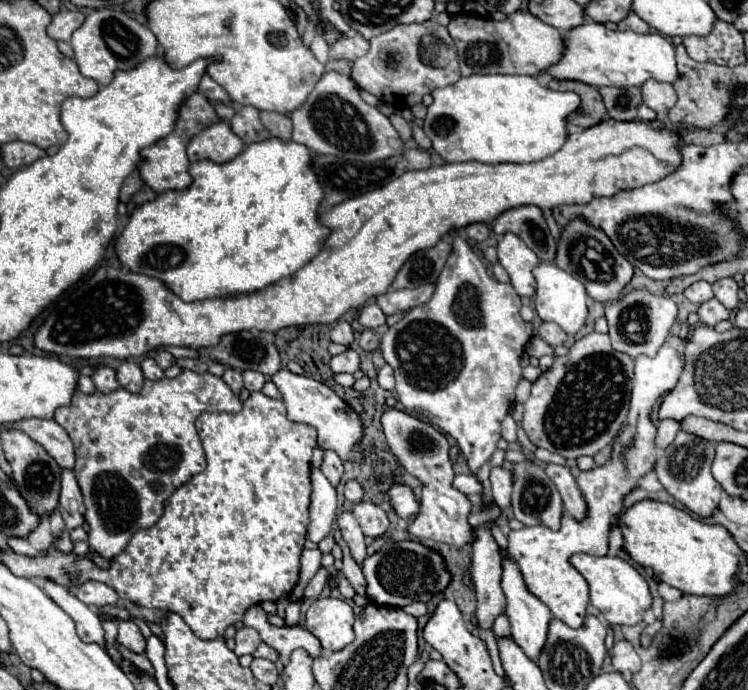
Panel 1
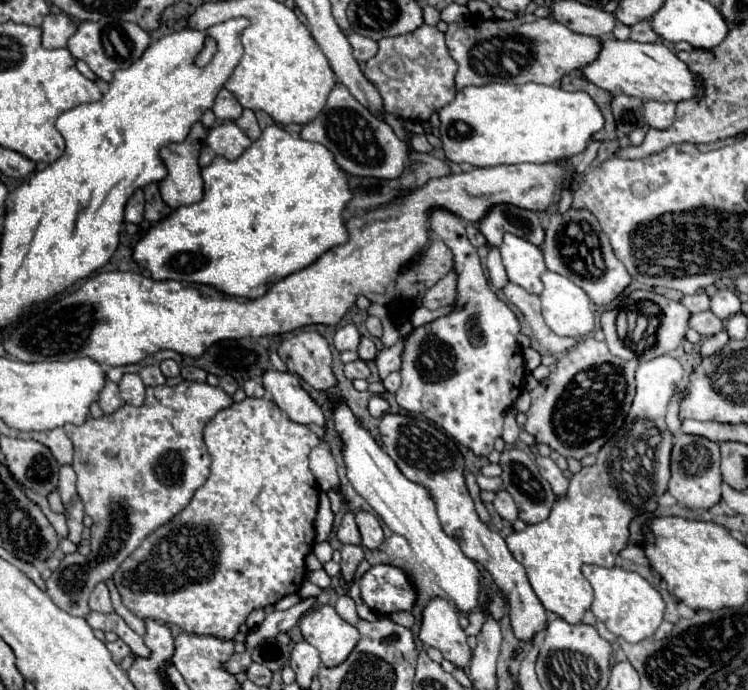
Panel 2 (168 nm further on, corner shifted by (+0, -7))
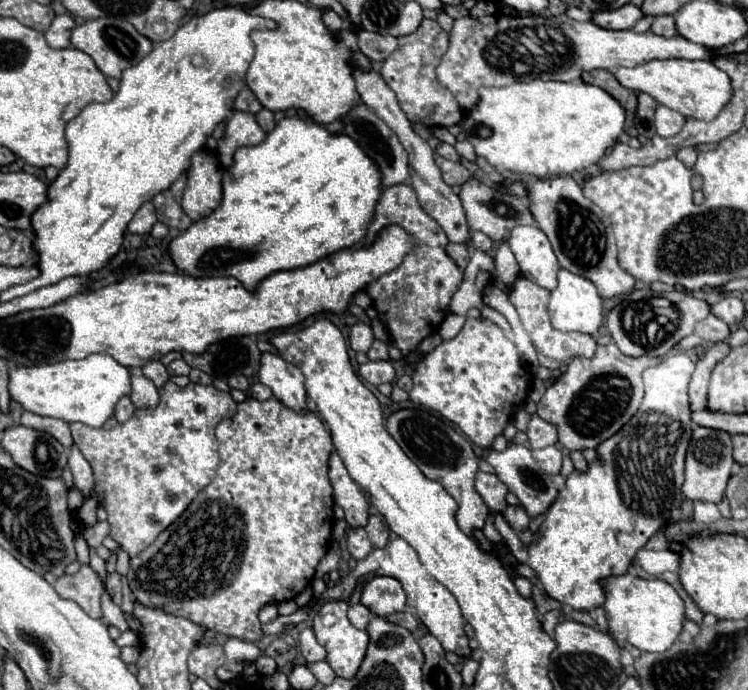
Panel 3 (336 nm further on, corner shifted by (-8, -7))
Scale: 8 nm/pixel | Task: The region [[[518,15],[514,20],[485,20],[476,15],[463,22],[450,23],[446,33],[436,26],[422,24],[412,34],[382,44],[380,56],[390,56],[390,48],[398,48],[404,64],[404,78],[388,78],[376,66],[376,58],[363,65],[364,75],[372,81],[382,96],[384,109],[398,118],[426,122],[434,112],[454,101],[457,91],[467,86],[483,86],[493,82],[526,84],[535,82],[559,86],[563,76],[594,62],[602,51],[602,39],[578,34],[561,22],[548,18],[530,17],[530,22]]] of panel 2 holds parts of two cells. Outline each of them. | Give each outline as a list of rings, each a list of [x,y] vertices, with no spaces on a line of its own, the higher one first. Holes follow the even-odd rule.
[[[476,15],[469,16],[463,22],[450,23],[445,33],[445,44],[450,56],[458,66],[454,82],[457,91],[467,86],[483,86],[493,82],[514,82],[526,84],[535,82],[551,86],[559,86],[563,76],[583,68],[594,62],[602,51],[602,39],[587,34],[578,34],[561,22],[548,18],[530,17],[530,22],[521,20],[526,18],[518,15],[514,20],[485,20]]]
[[[425,23],[406,36],[406,46],[404,46],[404,38],[394,40],[394,46],[390,46],[390,42],[392,40],[382,44],[380,56],[390,56],[390,48],[398,48],[398,54],[402,54],[400,60],[404,64],[404,78],[396,80],[382,74],[380,68],[376,66],[376,58],[363,65],[364,75],[378,87],[386,112],[404,121],[421,123],[429,121],[434,112],[439,113],[443,106],[454,101],[457,94],[454,77],[458,66],[446,47],[445,34],[436,26]]]

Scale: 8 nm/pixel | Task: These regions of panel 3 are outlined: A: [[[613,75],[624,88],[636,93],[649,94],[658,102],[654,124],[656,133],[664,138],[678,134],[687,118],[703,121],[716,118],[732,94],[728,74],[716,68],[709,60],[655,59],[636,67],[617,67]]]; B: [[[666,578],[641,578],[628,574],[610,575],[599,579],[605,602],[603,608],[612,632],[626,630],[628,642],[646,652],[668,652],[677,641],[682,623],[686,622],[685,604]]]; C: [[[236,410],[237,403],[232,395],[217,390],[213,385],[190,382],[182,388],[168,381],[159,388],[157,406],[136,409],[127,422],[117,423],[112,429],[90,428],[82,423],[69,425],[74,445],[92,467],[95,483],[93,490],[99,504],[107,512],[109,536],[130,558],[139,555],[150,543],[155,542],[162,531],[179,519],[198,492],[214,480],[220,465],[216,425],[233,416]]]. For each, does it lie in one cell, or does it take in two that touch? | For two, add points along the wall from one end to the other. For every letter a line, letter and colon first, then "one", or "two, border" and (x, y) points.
A: two, border (658, 105), (671, 107), (686, 118)
B: one
C: one

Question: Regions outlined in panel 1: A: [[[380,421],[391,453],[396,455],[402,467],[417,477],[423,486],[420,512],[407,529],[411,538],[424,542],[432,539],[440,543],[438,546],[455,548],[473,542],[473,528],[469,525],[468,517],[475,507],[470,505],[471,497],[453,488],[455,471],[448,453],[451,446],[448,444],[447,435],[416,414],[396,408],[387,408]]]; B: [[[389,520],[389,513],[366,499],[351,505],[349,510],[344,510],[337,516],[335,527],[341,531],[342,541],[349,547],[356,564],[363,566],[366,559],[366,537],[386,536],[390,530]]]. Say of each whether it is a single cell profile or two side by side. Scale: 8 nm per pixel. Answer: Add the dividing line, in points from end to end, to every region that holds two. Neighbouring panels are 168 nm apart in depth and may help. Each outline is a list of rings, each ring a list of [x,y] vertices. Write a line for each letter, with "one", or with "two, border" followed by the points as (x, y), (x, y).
A: one
B: two, border (349, 509), (357, 523), (365, 537)

